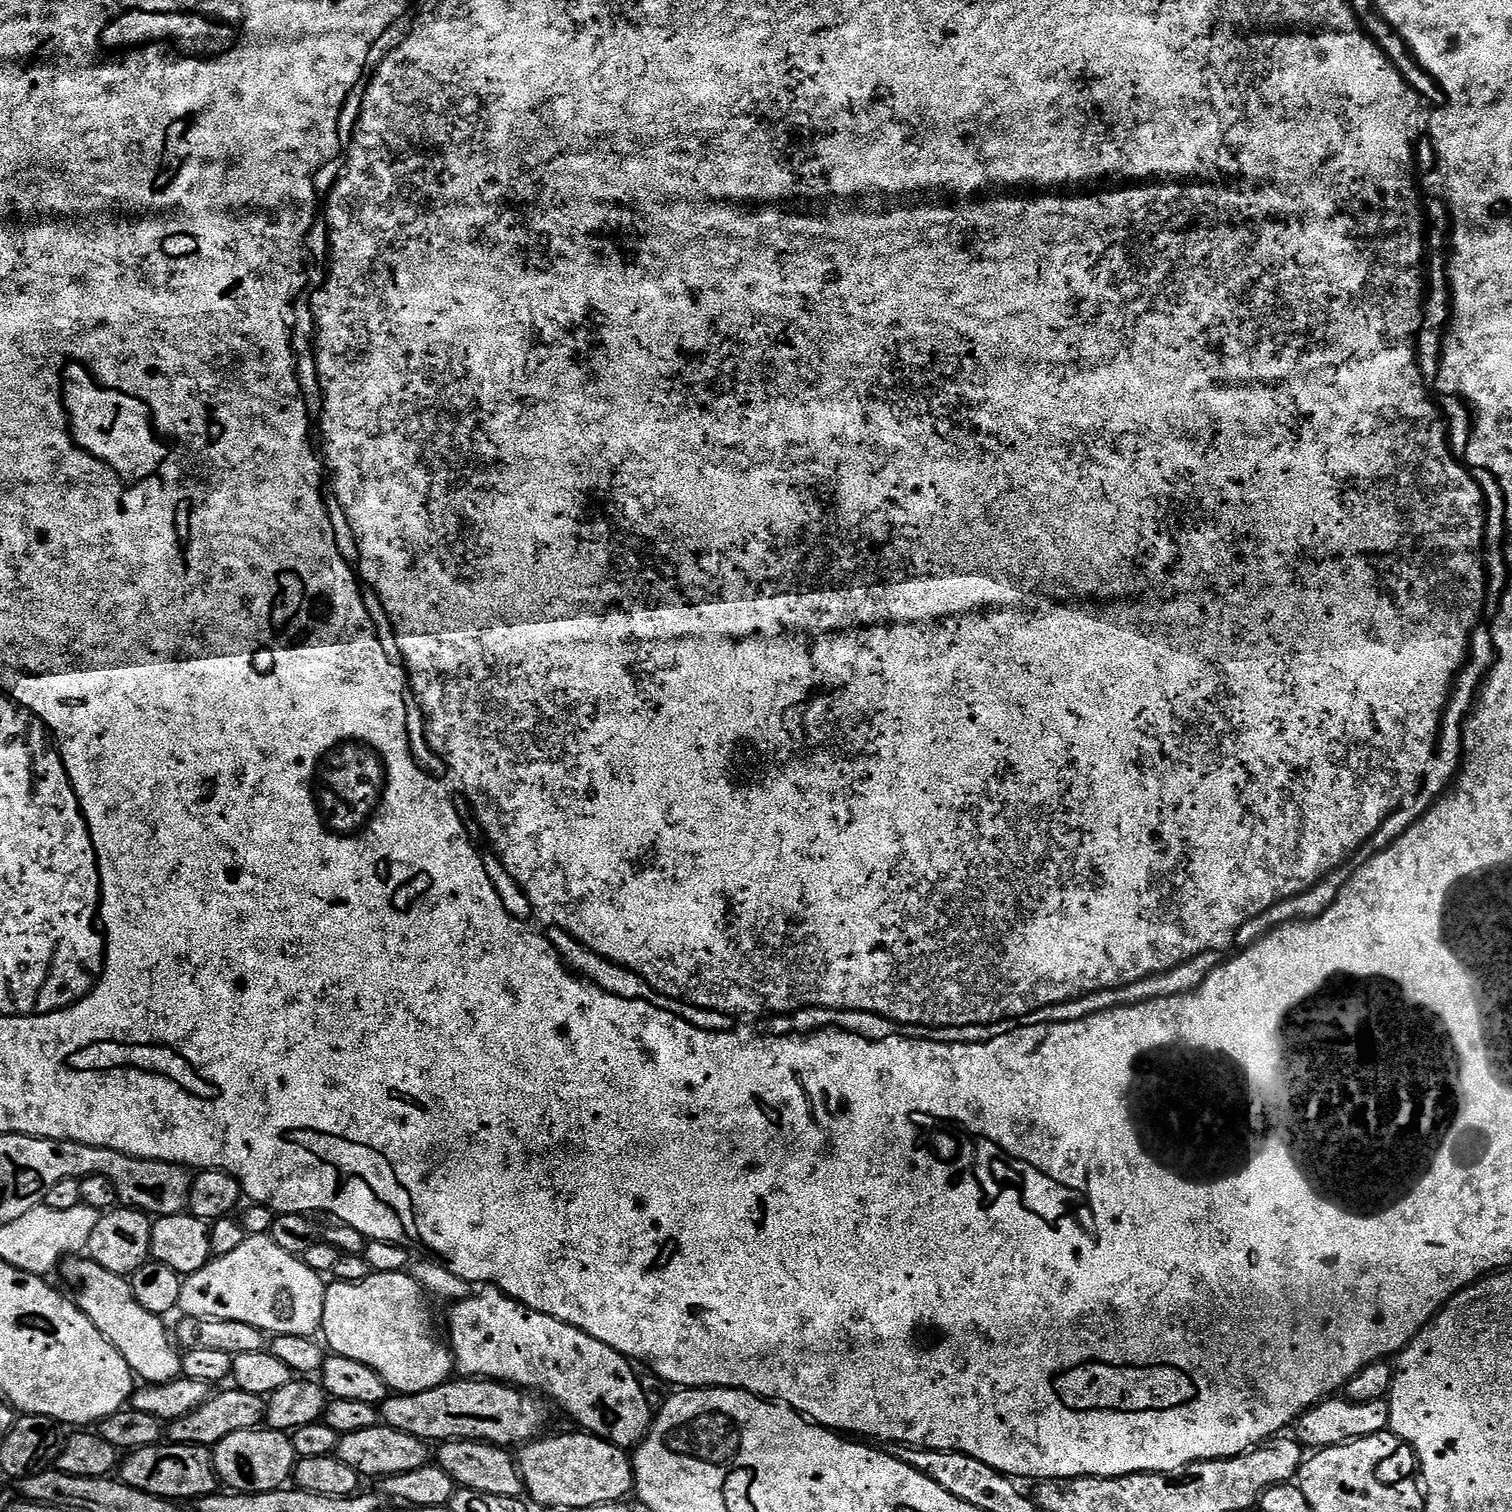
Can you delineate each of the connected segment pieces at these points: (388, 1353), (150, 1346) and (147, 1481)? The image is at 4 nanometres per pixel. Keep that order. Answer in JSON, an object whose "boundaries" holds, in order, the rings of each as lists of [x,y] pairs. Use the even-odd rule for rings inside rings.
{"boundaries":[[[[407,1271],[373,1272],[358,1282],[332,1282],[326,1287],[324,1303],[323,1343],[338,1356],[354,1358],[379,1373],[393,1393],[401,1396],[422,1394],[447,1384],[454,1376],[451,1347],[436,1333],[432,1312],[428,1309],[429,1297],[420,1284]]],[[[84,1254],[64,1257],[58,1272],[64,1275],[70,1287],[76,1288],[74,1299],[86,1318],[90,1318],[90,1322],[98,1326],[100,1333],[118,1349],[122,1358],[126,1358],[133,1373],[139,1379],[141,1376],[141,1381],[165,1384],[181,1375],[182,1352],[173,1333],[164,1325],[165,1321],[161,1317],[150,1314],[150,1310],[146,1310],[138,1298],[134,1298],[129,1277],[114,1274],[106,1270],[106,1266],[98,1266],[98,1262]]],[[[161,1442],[129,1451],[125,1456],[128,1457],[125,1460],[123,1457],[118,1464],[118,1479],[126,1486],[134,1486],[134,1490],[177,1502],[195,1502],[201,1496],[217,1491],[218,1477],[211,1447]]]]}

